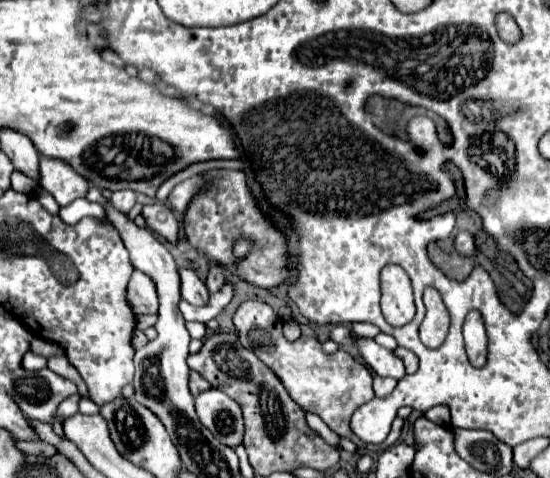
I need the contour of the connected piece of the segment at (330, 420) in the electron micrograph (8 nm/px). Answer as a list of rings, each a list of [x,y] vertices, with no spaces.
[[[257,300],[243,302],[237,308],[235,316],[233,316],[233,324],[235,324],[237,332],[239,332],[241,344],[245,348],[253,348],[257,358],[261,362],[265,362],[281,378],[281,382],[287,388],[287,392],[291,394],[291,398],[305,412],[313,412],[313,414],[321,416],[323,422],[333,432],[353,440],[359,446],[359,450],[387,450],[399,440],[401,428],[403,428],[403,420],[401,418],[393,420],[389,436],[379,446],[365,444],[363,440],[357,440],[355,434],[351,434],[351,428],[349,428],[351,414],[359,406],[363,406],[365,402],[375,398],[375,394],[373,394],[373,388],[371,388],[371,382],[373,382],[371,372],[361,362],[353,360],[353,356],[349,352],[337,350],[335,354],[325,354],[321,350],[321,342],[317,338],[313,338],[313,336],[301,336],[299,340],[289,342],[283,336],[281,318],[275,316],[271,306],[267,306],[265,302],[257,302]]]

